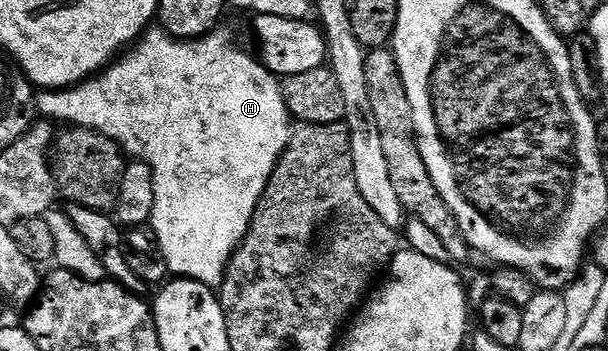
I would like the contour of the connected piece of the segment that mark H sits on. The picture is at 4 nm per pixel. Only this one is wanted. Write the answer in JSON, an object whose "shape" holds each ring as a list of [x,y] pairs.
{"shape":[[[159,27],[149,28],[135,45],[121,53],[95,77],[83,81],[81,85],[73,85],[70,89],[45,89],[36,93],[36,111],[41,118],[53,123],[65,121],[63,124],[68,127],[98,131],[106,135],[106,139],[114,139],[114,143],[118,143],[118,147],[123,149],[129,158],[145,161],[148,164],[154,179],[154,211],[150,229],[157,243],[160,244],[160,250],[168,264],[169,274],[180,279],[200,281],[204,285],[213,287],[219,286],[223,281],[224,272],[228,270],[228,262],[232,254],[240,248],[240,242],[248,234],[254,211],[271,182],[272,172],[276,169],[280,156],[284,154],[294,128],[293,118],[284,102],[281,78],[271,73],[255,52],[247,53],[236,42],[235,35],[224,28],[217,27],[204,37],[196,37],[192,41],[179,41],[178,38],[171,37],[167,31]]]}

